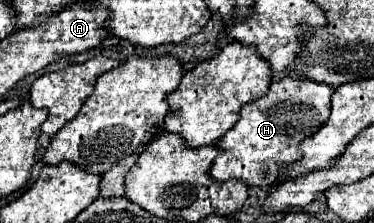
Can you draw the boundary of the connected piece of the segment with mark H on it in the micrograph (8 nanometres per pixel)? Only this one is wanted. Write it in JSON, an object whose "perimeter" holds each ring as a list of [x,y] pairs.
{"perimeter":[[[280,79],[274,81],[268,95],[246,103],[240,111],[240,121],[232,131],[220,139],[222,147],[210,173],[216,181],[242,179],[252,187],[270,189],[282,175],[286,163],[300,159],[298,145],[302,139],[312,137],[330,115],[332,87],[308,79]]]}

